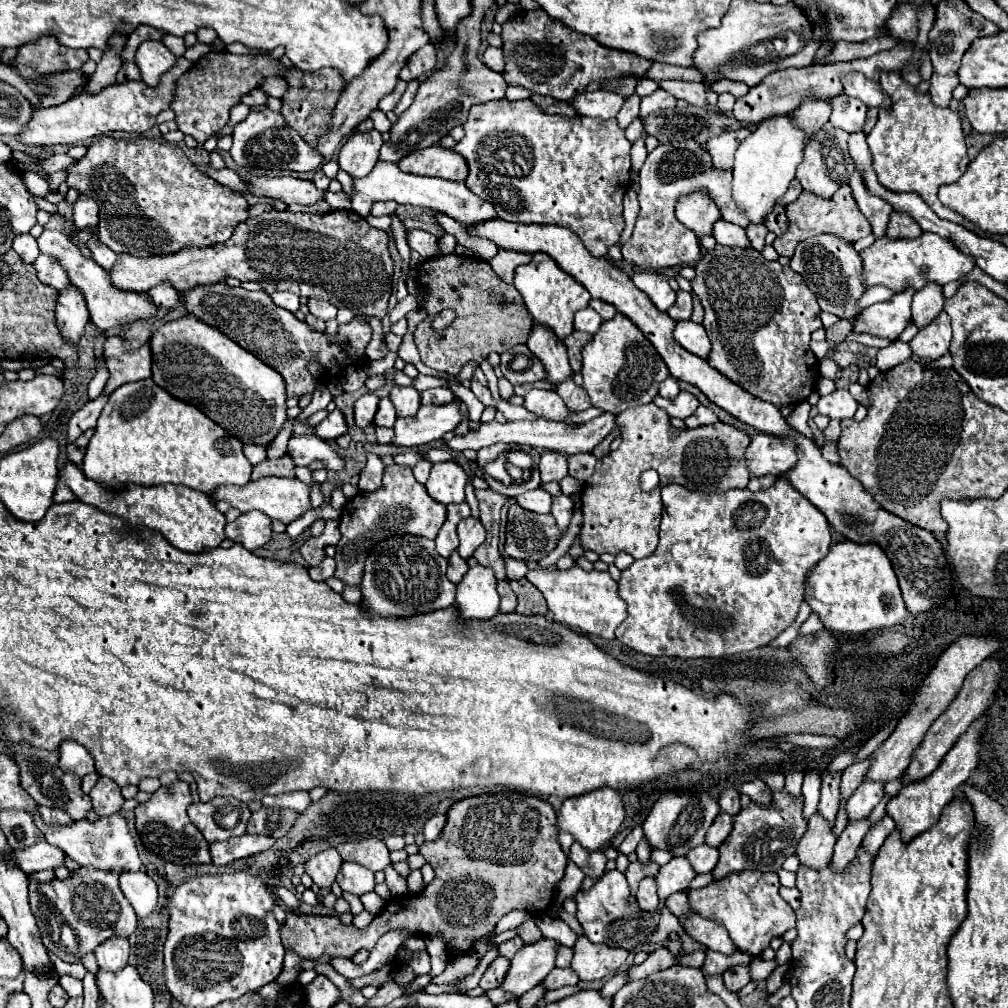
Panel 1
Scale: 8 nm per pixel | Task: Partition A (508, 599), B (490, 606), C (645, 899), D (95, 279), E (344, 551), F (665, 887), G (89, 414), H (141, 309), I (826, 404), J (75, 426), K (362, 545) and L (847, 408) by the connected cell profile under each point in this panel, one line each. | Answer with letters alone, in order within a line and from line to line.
A
B
C
D H
E K
F
G J
I L

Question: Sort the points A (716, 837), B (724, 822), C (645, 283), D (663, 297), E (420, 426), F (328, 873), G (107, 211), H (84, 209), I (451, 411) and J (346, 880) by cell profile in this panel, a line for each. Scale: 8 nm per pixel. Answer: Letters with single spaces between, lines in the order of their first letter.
A B
C D
E I
F
G
H
J

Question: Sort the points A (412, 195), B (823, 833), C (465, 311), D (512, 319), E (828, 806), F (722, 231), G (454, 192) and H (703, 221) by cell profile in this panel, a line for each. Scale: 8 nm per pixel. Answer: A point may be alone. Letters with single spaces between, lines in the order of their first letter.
A G
B
C D
E
F
H

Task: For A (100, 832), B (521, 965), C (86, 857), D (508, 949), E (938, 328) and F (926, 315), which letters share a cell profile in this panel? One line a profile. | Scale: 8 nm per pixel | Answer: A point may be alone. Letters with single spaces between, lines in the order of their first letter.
A C
B
D
E
F

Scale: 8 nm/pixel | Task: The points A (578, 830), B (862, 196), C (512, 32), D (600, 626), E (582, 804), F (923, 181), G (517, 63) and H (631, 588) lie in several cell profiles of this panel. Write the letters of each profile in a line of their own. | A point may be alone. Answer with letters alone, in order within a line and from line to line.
A E
B
C G
D
F
H

